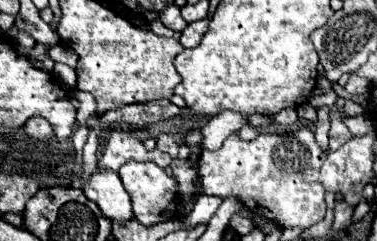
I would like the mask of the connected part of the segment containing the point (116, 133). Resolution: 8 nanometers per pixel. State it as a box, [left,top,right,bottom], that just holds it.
[98,128,172,170]

